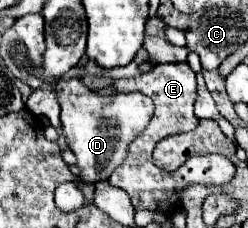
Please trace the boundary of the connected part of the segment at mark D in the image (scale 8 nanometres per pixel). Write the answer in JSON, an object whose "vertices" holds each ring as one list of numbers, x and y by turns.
{"vertices":[[82,78,58,80,54,92,60,104,62,134,78,158,76,164,82,170,82,180,94,184,110,178,116,166,126,160,130,142,148,126,154,112,152,100,138,92,104,96,86,88]]}

